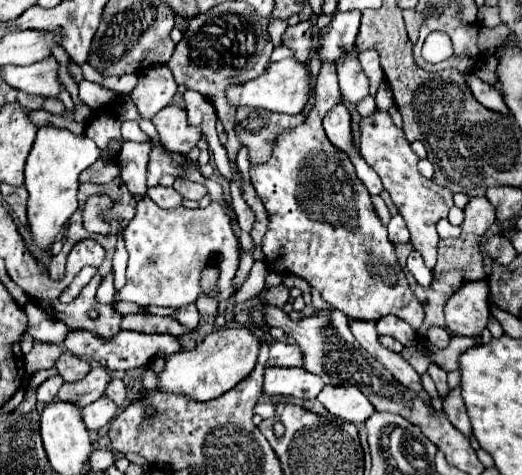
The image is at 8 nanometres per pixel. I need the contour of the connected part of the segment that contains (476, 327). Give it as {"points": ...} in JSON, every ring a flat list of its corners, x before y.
{"points":[[489,279,467,281,447,301,447,329,455,335,479,337,489,323]]}

